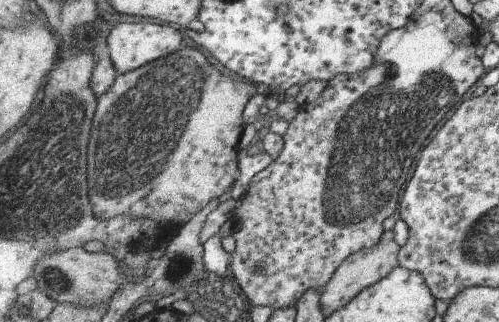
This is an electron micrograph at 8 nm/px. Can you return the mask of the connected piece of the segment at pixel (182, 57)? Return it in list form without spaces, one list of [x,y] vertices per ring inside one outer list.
[[[188,48],[188,50],[180,50],[171,53],[166,56],[166,58],[160,58],[148,65],[143,65],[141,68],[135,69],[134,71],[128,73],[122,73],[118,76],[116,83],[108,90],[108,93],[101,95],[99,97],[100,108],[98,108],[98,112],[96,112],[96,122],[94,122],[94,130],[92,130],[91,140],[89,142],[89,152],[88,152],[88,181],[89,181],[89,198],[92,198],[93,212],[96,214],[97,218],[100,218],[102,221],[106,221],[108,219],[114,219],[117,217],[124,217],[127,215],[132,219],[151,219],[156,222],[158,225],[174,225],[175,223],[182,223],[180,226],[183,228],[183,224],[188,222],[193,216],[196,216],[200,210],[204,210],[212,200],[216,200],[218,198],[222,198],[222,194],[234,184],[234,181],[237,180],[240,166],[238,166],[238,153],[239,150],[244,146],[243,145],[243,130],[246,127],[244,124],[244,108],[246,108],[246,104],[250,98],[254,98],[256,95],[256,86],[254,84],[248,84],[248,82],[244,82],[244,80],[238,80],[238,78],[232,78],[230,74],[226,74],[226,72],[222,72],[216,64],[212,64],[210,60],[208,60],[208,56],[204,54],[204,52],[198,52],[196,48]]]

